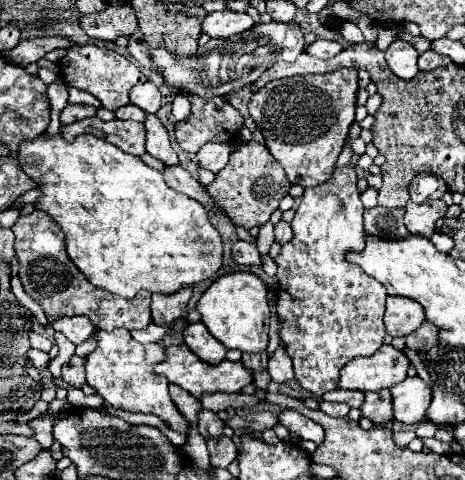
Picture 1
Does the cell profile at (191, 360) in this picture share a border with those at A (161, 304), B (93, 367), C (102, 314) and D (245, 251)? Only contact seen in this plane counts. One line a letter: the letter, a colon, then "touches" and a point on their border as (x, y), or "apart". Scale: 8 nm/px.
A: apart
B: touches (158, 363)
C: apart
D: apart

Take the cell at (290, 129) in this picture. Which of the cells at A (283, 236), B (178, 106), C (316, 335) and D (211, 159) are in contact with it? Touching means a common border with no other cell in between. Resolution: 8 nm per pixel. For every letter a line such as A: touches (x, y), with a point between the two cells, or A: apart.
A: apart
B: apart
C: touches (324, 181)
D: apart

